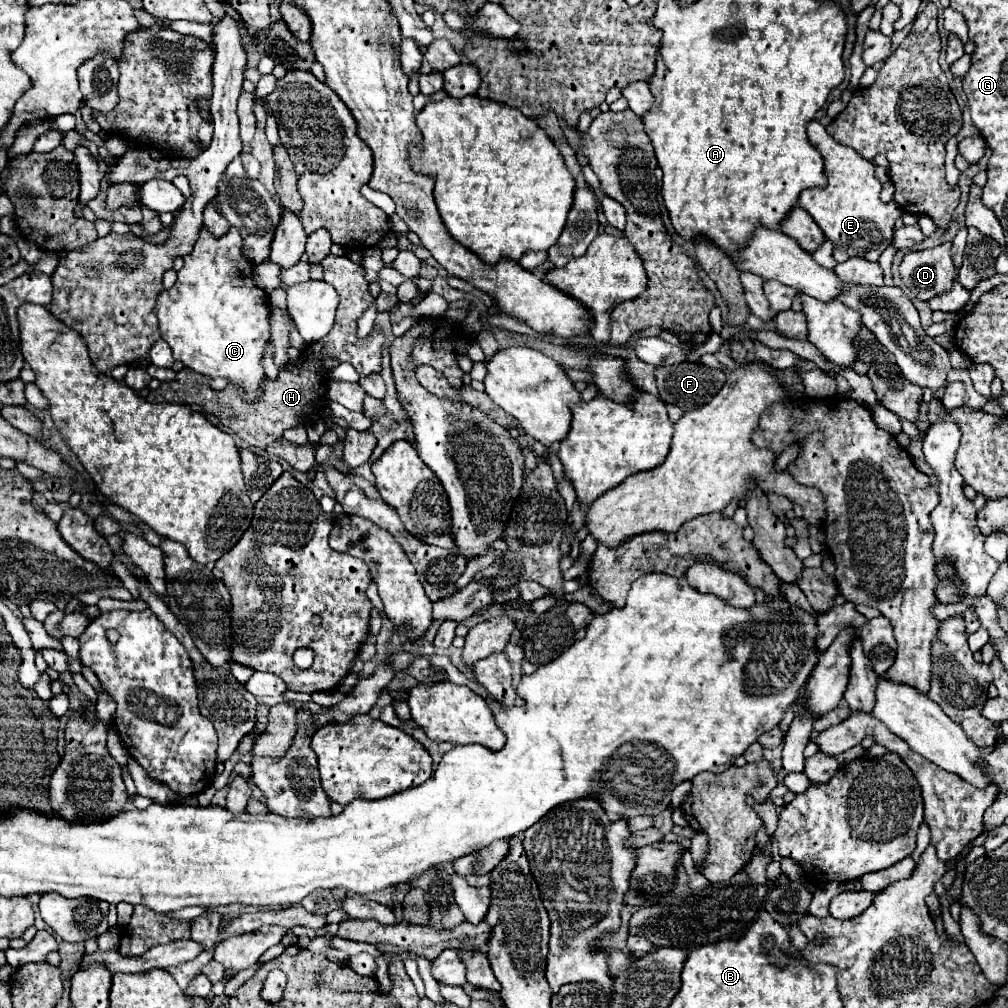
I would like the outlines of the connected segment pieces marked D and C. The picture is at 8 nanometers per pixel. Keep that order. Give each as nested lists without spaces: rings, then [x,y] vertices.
[[[950,242],[930,250],[908,252],[900,264],[900,276],[904,290],[912,298],[930,300],[932,296],[950,292],[956,276],[950,258]]]
[[[202,226],[192,252],[184,256],[176,284],[158,294],[156,318],[162,338],[174,352],[174,360],[210,378],[228,376],[244,390],[242,396],[246,400],[254,400],[264,378],[260,358],[270,338],[270,328],[266,292],[256,286],[254,264],[244,256],[242,244],[238,228],[230,228],[216,240]]]

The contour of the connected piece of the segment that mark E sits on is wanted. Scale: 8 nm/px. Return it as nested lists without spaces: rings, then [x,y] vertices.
[[[812,120],[808,124],[808,138],[824,156],[824,172],[828,184],[824,188],[804,190],[798,198],[798,206],[804,208],[822,228],[824,236],[842,246],[848,256],[860,256],[876,262],[880,252],[892,242],[894,222],[898,216],[902,216],[902,210],[896,202],[886,204],[878,198],[882,184],[874,176],[874,164],[864,160],[856,150],[836,142],[820,122]]]

